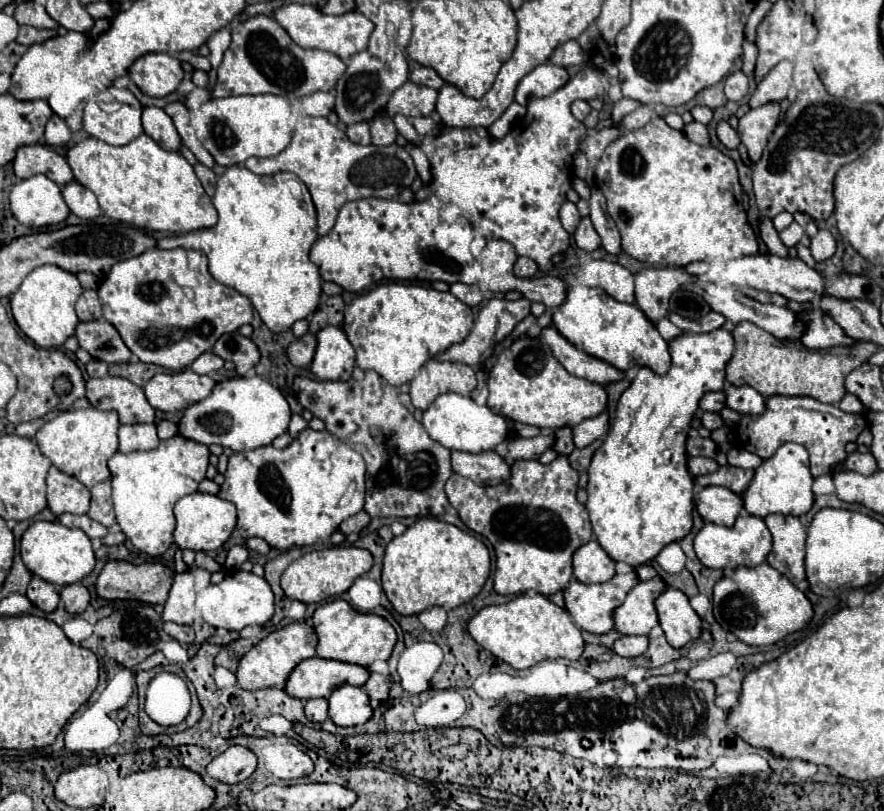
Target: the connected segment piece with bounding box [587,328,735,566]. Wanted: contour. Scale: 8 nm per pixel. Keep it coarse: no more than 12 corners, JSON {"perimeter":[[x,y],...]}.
{"perimeter":[[725,328],[639,368],[591,460],[587,510],[615,562],[691,532],[685,442],[723,390]]}

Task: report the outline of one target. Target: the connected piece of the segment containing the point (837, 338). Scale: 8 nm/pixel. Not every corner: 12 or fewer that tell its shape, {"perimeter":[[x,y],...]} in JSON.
{"perimeter":[[805,310],[807,348],[855,346],[843,328],[821,310]]}

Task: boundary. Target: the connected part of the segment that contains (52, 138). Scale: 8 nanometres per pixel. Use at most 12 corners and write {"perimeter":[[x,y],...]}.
{"perimeter":[[51,116],[45,126],[45,144],[65,146],[71,130],[65,120]]}

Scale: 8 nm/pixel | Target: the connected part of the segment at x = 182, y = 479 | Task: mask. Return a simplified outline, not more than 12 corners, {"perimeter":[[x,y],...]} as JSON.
{"perimeter":[[179,434],[109,458],[117,524],[161,556],[173,506],[205,478],[207,446]]}

